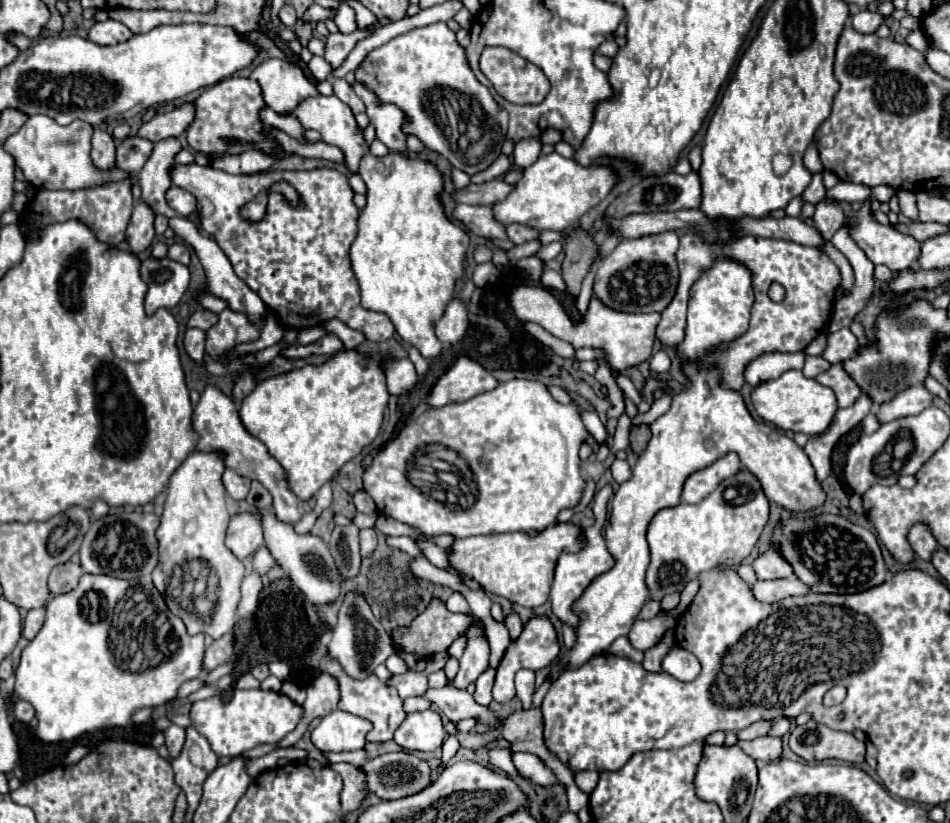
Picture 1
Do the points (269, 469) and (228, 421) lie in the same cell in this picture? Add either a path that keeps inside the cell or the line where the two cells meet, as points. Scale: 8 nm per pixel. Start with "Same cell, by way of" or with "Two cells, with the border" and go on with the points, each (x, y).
Same cell, by way of (246, 447)

